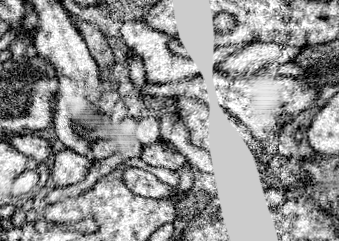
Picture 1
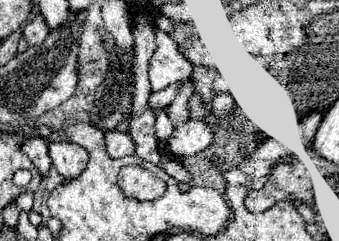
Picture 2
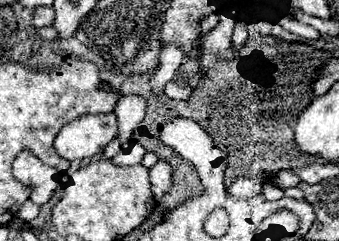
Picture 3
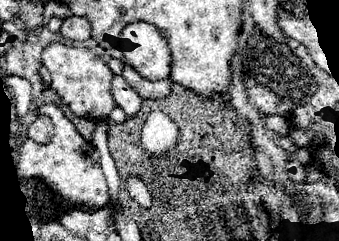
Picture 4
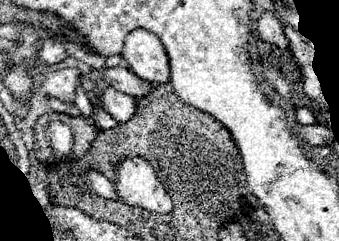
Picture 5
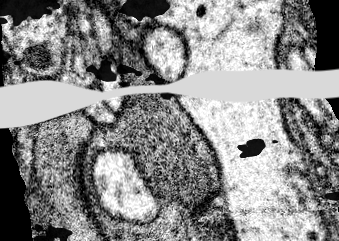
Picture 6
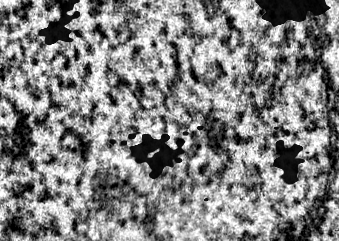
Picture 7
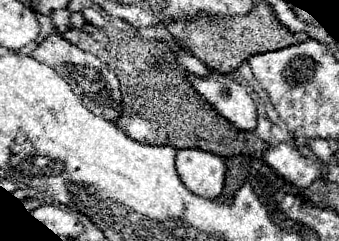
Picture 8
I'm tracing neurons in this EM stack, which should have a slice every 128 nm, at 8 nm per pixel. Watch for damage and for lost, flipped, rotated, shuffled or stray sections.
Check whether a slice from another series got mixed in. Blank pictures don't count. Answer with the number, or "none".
7

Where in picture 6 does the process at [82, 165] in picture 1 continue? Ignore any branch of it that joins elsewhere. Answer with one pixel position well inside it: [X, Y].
[166, 50]

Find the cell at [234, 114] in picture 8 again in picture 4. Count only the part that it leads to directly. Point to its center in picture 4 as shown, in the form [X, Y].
[126, 98]

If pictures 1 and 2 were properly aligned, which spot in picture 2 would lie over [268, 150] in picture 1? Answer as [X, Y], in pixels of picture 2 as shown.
[241, 164]

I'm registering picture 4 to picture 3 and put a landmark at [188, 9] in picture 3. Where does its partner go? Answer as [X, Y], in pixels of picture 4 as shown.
[290, 119]

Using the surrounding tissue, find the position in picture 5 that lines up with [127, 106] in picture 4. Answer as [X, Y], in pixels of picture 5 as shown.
[127, 112]

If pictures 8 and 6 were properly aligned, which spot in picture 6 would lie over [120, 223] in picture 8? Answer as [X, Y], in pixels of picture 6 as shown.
[272, 57]

